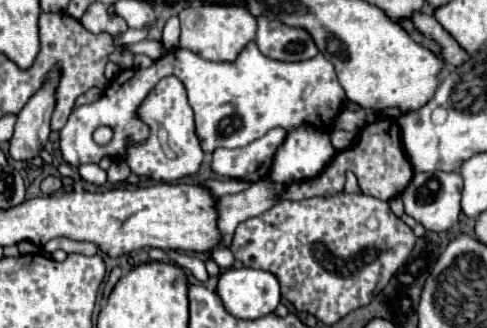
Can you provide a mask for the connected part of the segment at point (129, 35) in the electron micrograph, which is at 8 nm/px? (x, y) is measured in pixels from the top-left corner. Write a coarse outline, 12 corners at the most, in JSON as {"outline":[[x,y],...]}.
{"outline":[[148,28],[126,30],[116,42],[136,44],[148,36]]}

